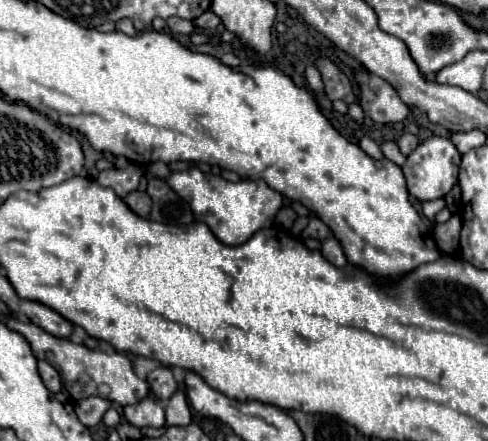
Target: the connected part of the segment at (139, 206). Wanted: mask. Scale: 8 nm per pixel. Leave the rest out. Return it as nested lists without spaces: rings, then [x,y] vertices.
[[[132,191],[132,193],[128,193],[128,195],[124,197],[124,203],[126,203],[136,215],[140,215],[140,217],[148,217],[148,213],[150,213],[150,205],[152,205],[150,197],[148,197],[146,193],[140,193],[140,191]]]

